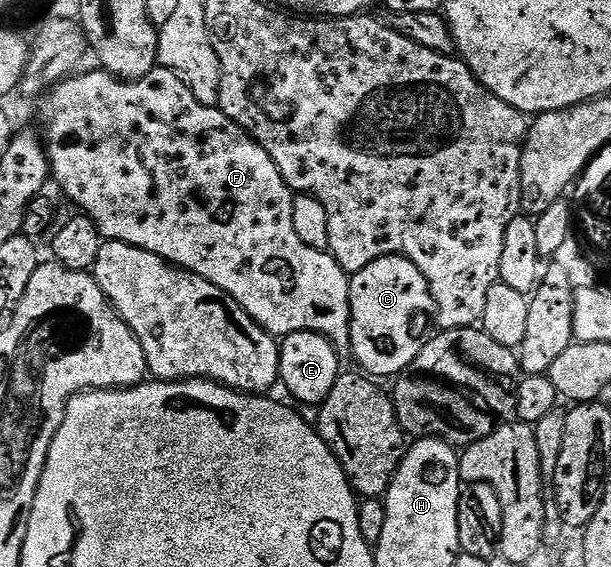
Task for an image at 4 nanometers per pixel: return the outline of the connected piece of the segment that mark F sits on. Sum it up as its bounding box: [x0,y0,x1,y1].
[40,65,352,356]

